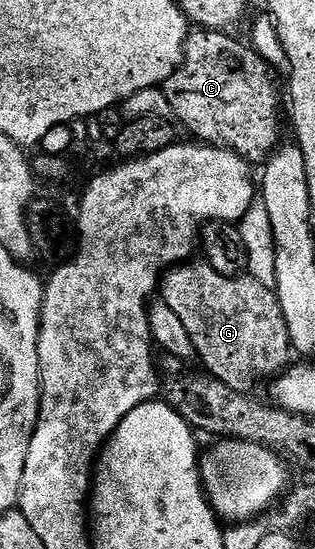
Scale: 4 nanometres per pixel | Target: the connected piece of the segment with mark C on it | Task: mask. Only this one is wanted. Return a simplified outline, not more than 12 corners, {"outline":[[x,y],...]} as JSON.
{"outline":[[222,30],[188,34],[161,87],[198,142],[251,165],[277,149],[270,64]]}

